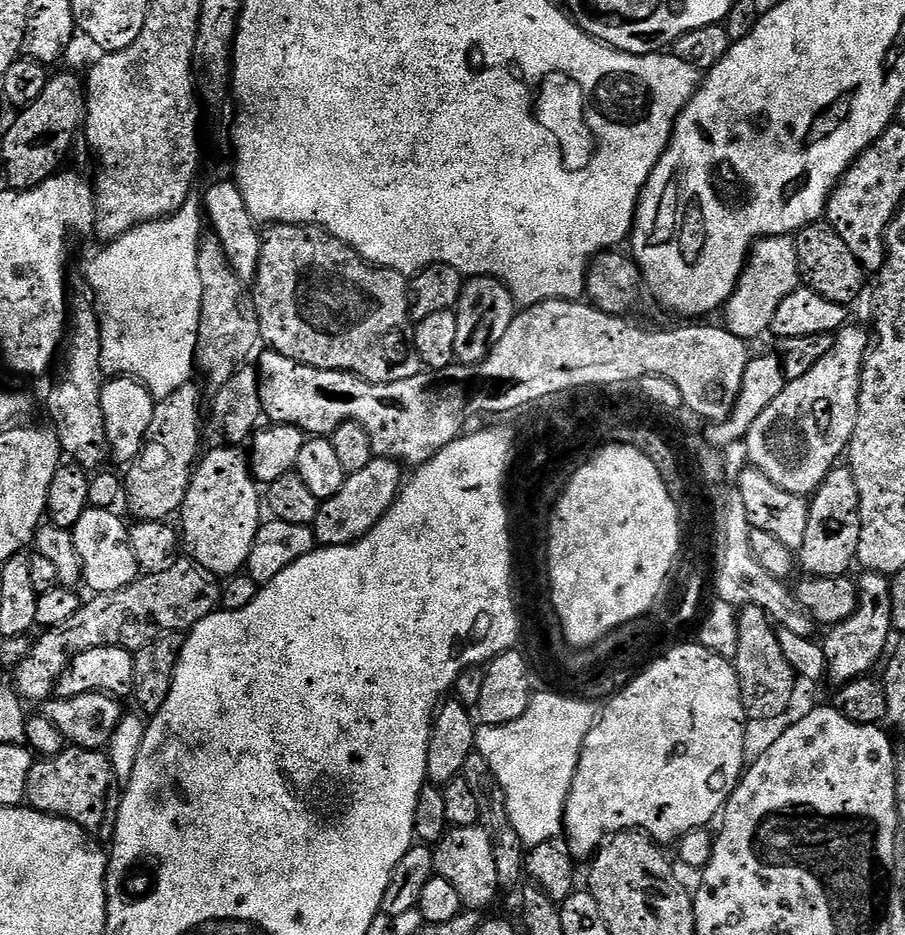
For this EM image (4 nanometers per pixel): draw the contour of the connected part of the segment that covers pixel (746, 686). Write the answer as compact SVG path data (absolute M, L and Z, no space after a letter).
M753 604L744 606L738 614L738 648L732 659L740 684L740 701L745 719L766 721L788 712L793 706L792 691L797 674L784 657L776 628L765 611Z

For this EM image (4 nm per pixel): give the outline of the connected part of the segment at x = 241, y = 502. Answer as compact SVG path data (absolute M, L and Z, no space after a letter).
M219 446L213 452L205 451L201 455L193 473L190 486L186 490L184 505L178 513L179 531L187 555L212 578L227 578L245 571L250 558L250 546L262 523L262 492L252 477L252 466L247 455L240 453L236 446Z

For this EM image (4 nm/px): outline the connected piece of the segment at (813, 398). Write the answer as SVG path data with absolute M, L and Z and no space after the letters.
M845 326L835 333L829 352L818 361L818 366L812 367L802 378L788 380L782 394L758 414L754 426L750 426L748 435L742 441L742 448L748 451L747 463L756 468L774 486L782 486L795 496L811 497L822 486L822 482L833 468L836 460L848 451L848 443L852 440L854 426L858 422L858 398L860 397L860 379L864 370L864 360L870 351L870 332L864 328Z

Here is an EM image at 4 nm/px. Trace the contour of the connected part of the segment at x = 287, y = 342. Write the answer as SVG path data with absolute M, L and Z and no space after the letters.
M273 224L263 233L262 254L260 255L260 269L251 289L252 297L258 310L258 322L260 323L261 341L271 351L282 354L299 364L314 366L315 368L335 368L342 372L353 372L372 384L385 384L386 382L398 382L406 378L414 378L422 370L420 355L412 345L412 333L414 321L408 311L408 286L409 277L395 272L389 268L377 268L375 264L367 263L346 242L334 238L324 228L318 228L315 224Z

